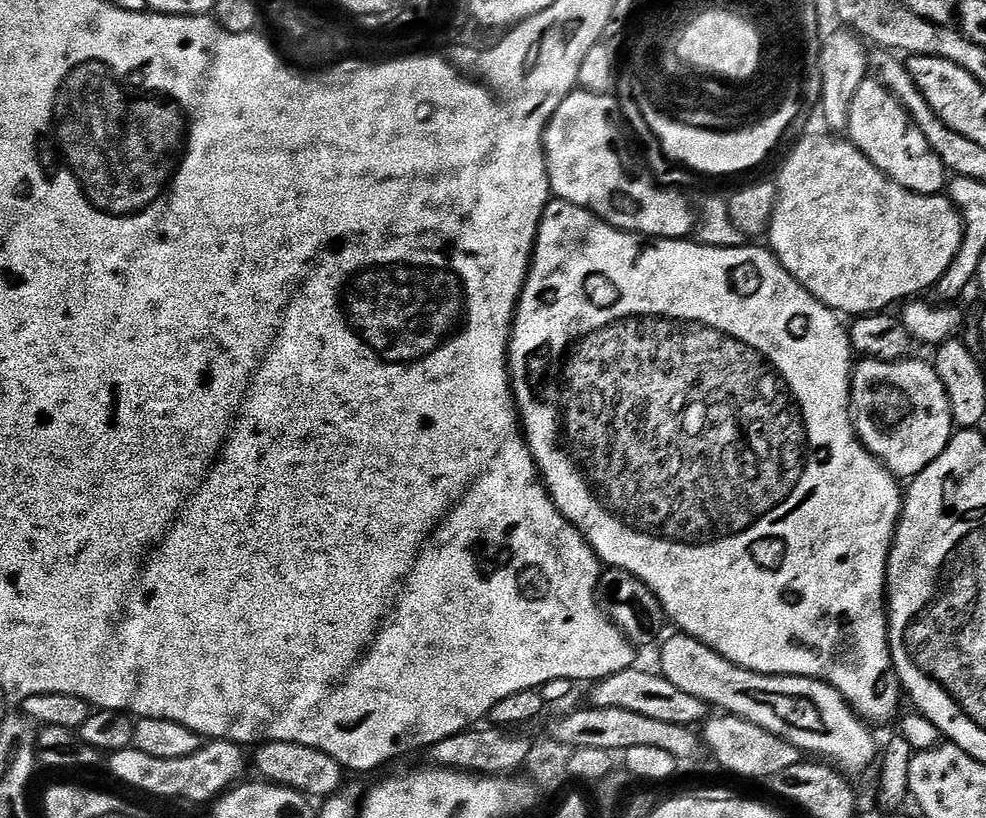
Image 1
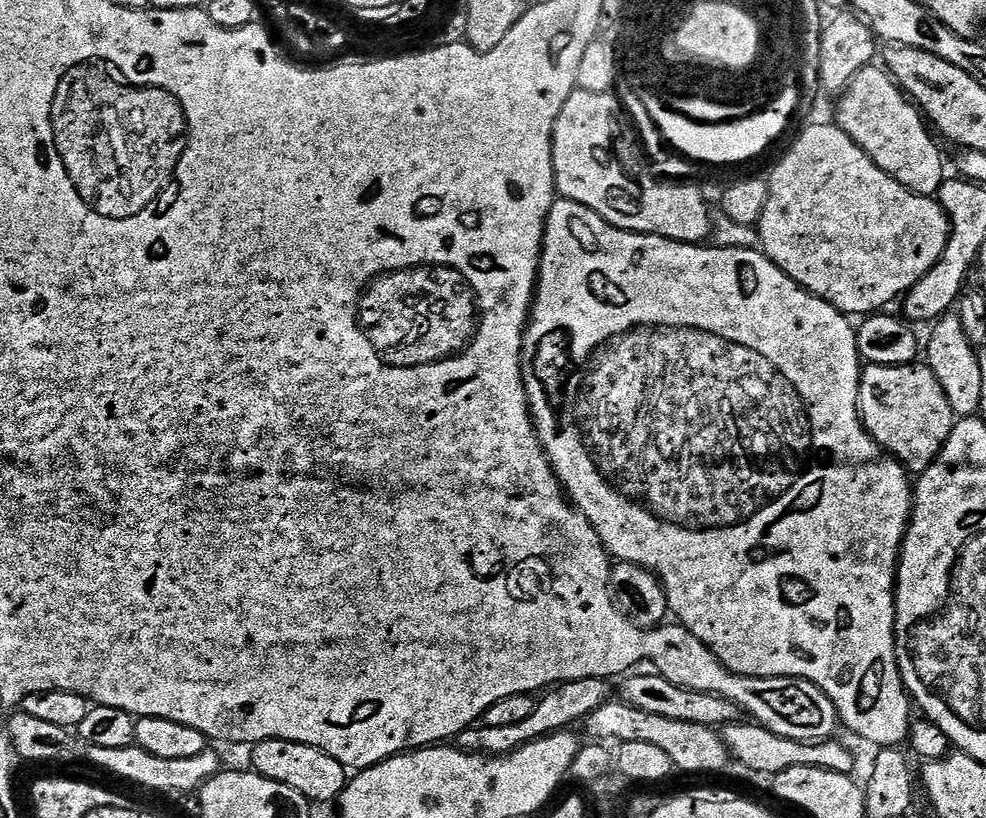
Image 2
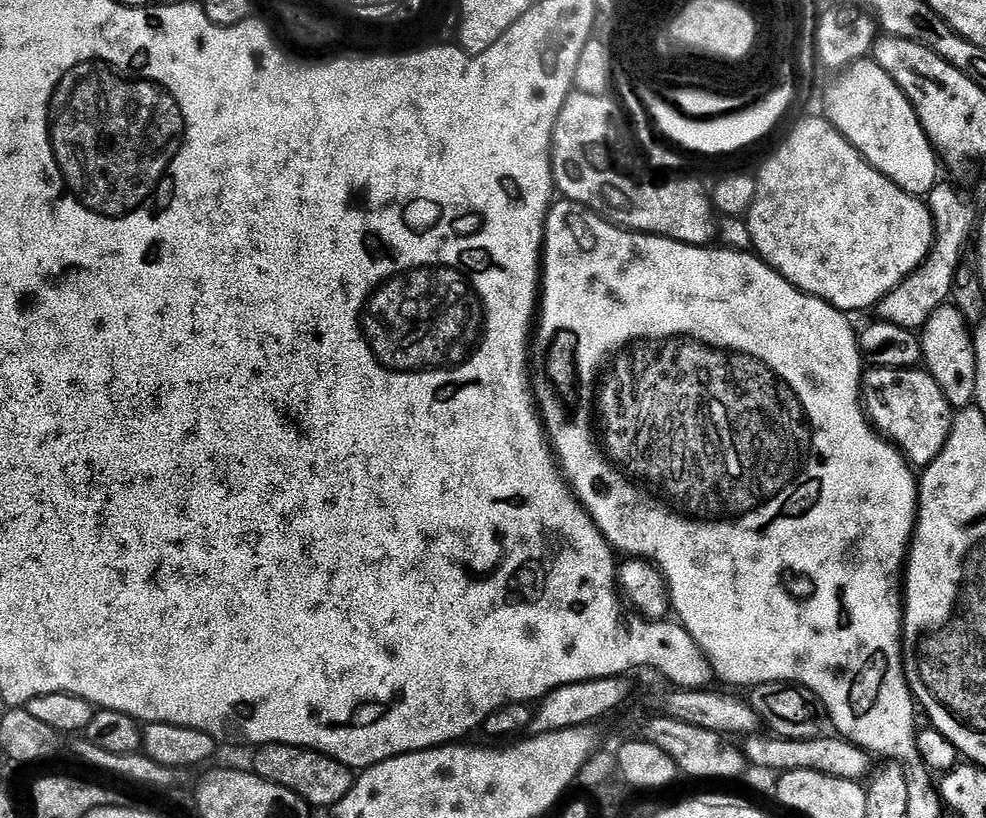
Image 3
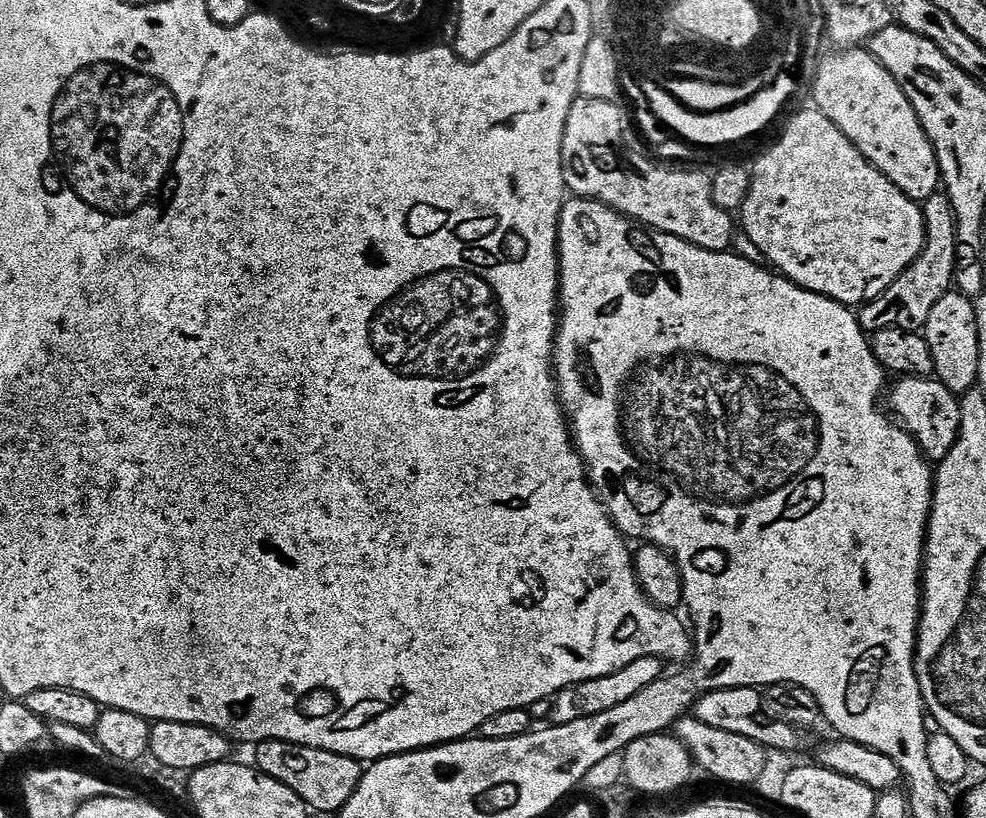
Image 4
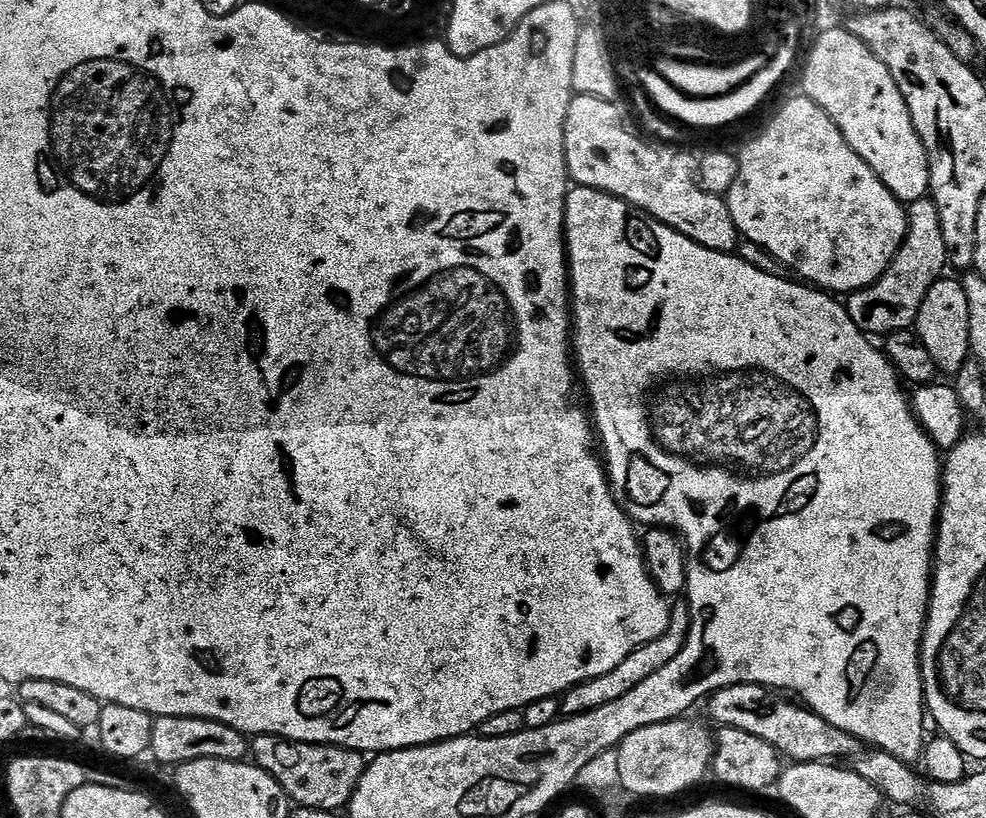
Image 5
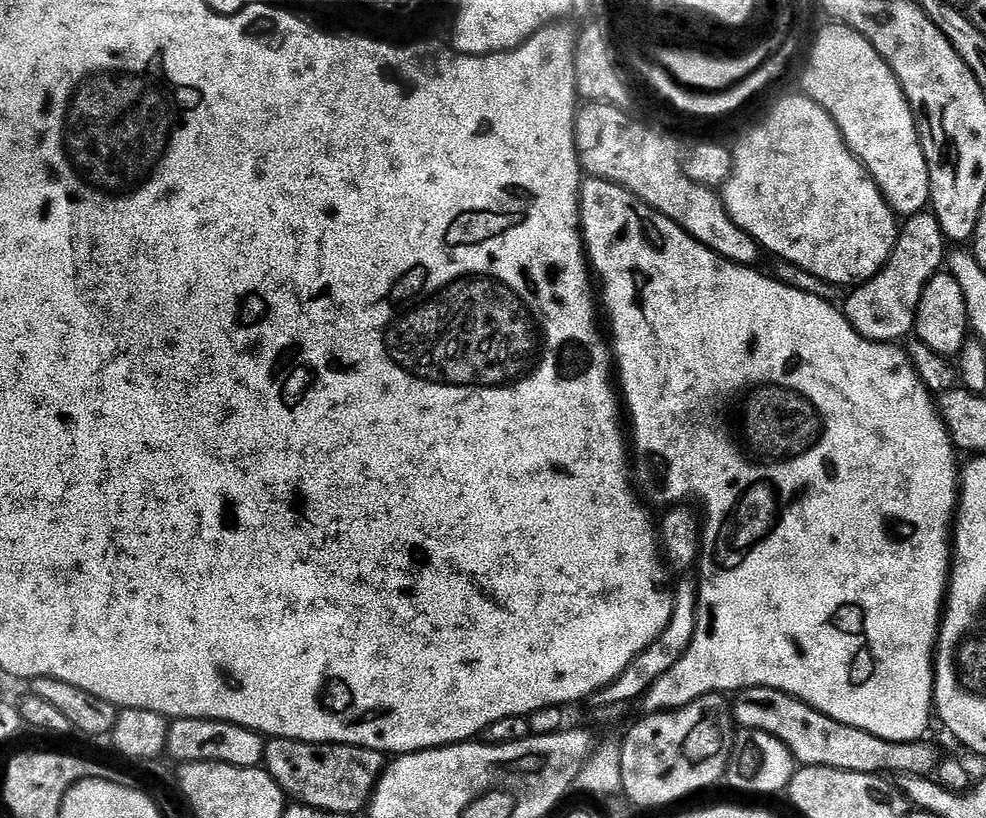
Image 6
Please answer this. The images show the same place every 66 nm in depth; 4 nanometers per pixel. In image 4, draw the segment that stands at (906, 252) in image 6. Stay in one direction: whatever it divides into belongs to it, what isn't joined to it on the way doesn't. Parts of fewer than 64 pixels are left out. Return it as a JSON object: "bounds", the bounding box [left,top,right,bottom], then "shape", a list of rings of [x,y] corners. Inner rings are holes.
{"bounds":[859,194,956,333],"shape":[[[937,194],[923,201],[924,248],[918,258],[896,279],[878,298],[869,300],[859,309],[860,327],[865,333],[881,332],[887,328],[897,328],[907,332],[920,332],[930,310],[934,310],[938,298],[942,298],[953,287],[954,266],[956,265],[956,215],[947,195]]]}

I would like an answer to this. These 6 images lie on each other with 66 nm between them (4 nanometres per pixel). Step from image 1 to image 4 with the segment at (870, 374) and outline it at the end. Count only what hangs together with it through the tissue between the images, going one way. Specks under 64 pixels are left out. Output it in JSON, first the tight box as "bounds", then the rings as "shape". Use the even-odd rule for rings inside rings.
{"bounds":[886,376,960,461],"shape":[[[906,376],[897,379],[895,383],[892,393],[890,388],[886,396],[886,404],[888,400],[892,407],[891,415],[899,421],[905,432],[912,435],[929,461],[944,460],[960,436],[960,401],[957,393],[950,391],[941,380],[935,378]]]}

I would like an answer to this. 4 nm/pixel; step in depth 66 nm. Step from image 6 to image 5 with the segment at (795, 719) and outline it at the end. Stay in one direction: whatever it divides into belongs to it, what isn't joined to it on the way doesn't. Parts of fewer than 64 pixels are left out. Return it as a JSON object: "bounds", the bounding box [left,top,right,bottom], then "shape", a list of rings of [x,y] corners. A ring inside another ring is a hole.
{"bounds":[706,684,861,764],"shape":[[[739,684],[713,692],[706,701],[706,707],[709,714],[720,723],[721,729],[746,730],[746,734],[754,734],[762,738],[762,742],[770,742],[770,746],[774,746],[781,757],[788,759],[789,756],[789,761],[798,764],[844,762],[847,761],[844,760],[847,756],[856,758],[861,755],[861,741],[846,734],[846,730],[830,726],[826,718],[822,718],[811,708],[799,703],[791,704],[783,698],[788,699],[762,684]]]}

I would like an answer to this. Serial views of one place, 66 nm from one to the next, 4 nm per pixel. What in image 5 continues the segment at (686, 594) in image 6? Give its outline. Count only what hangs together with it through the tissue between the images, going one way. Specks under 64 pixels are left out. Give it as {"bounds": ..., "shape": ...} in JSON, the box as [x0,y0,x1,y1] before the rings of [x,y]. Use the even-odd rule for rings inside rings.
{"bounds":[562,599,691,717],"shape":[[[677,599],[671,605],[671,610],[671,624],[668,627],[666,635],[662,635],[655,639],[654,642],[640,647],[639,650],[635,651],[634,654],[630,654],[624,662],[620,663],[610,673],[593,680],[587,680],[565,692],[562,697],[562,703],[564,703],[563,715],[565,717],[581,716],[590,710],[598,710],[598,706],[606,706],[606,702],[617,701],[618,698],[622,698],[624,694],[628,694],[636,686],[641,685],[646,678],[650,678],[652,674],[656,674],[658,670],[662,670],[668,666],[684,649],[691,626],[691,610],[687,599]]]}

